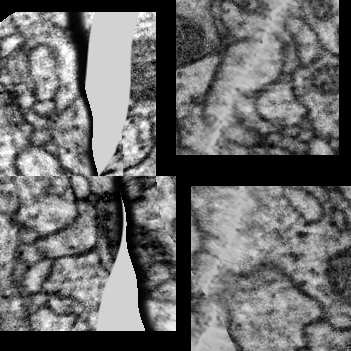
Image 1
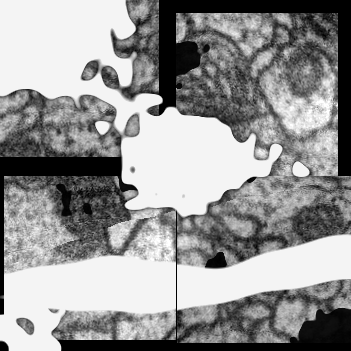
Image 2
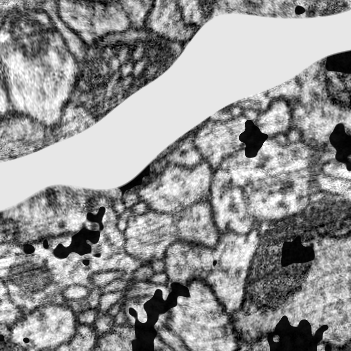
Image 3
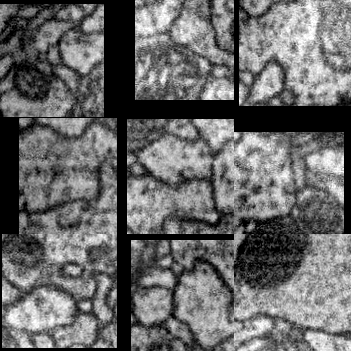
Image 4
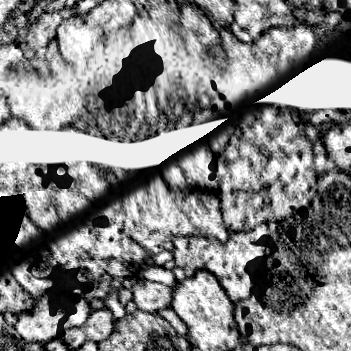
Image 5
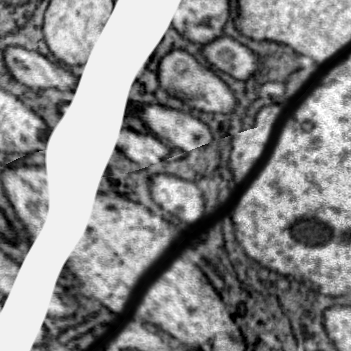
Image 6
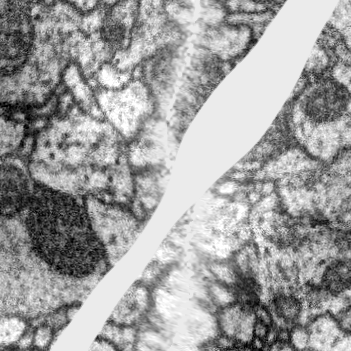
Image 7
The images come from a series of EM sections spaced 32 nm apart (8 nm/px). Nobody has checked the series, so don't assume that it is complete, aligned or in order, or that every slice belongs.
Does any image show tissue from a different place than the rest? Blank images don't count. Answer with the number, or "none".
6

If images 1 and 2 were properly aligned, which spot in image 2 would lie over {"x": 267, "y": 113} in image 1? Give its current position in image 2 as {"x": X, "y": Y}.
{"x": 195, "y": 255}

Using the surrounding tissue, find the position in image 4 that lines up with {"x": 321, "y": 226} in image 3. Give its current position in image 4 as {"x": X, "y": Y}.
{"x": 309, "y": 227}

